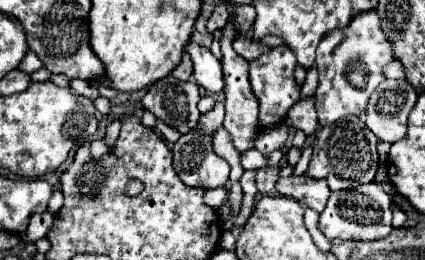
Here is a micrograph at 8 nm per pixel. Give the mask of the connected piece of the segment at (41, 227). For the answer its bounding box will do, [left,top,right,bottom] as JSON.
[21,211,54,243]

